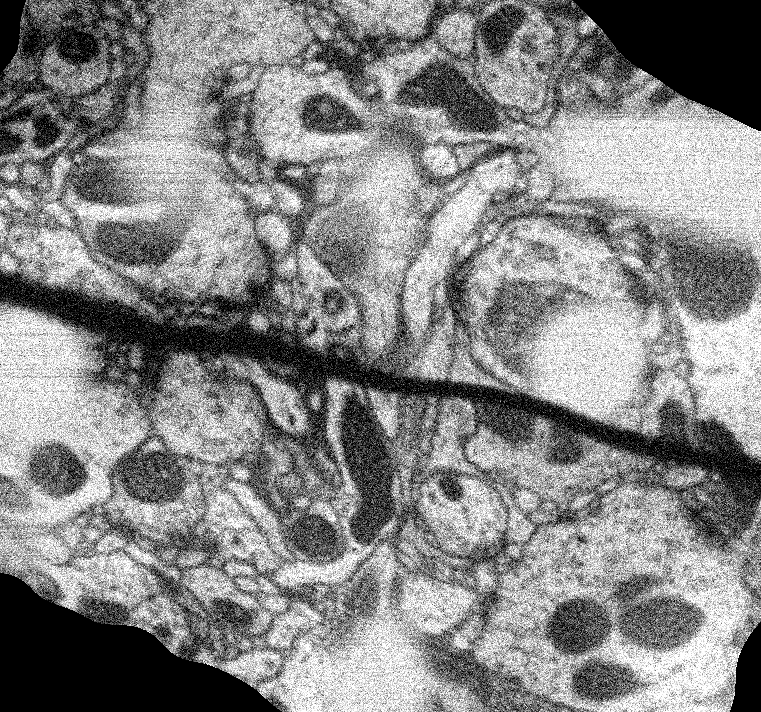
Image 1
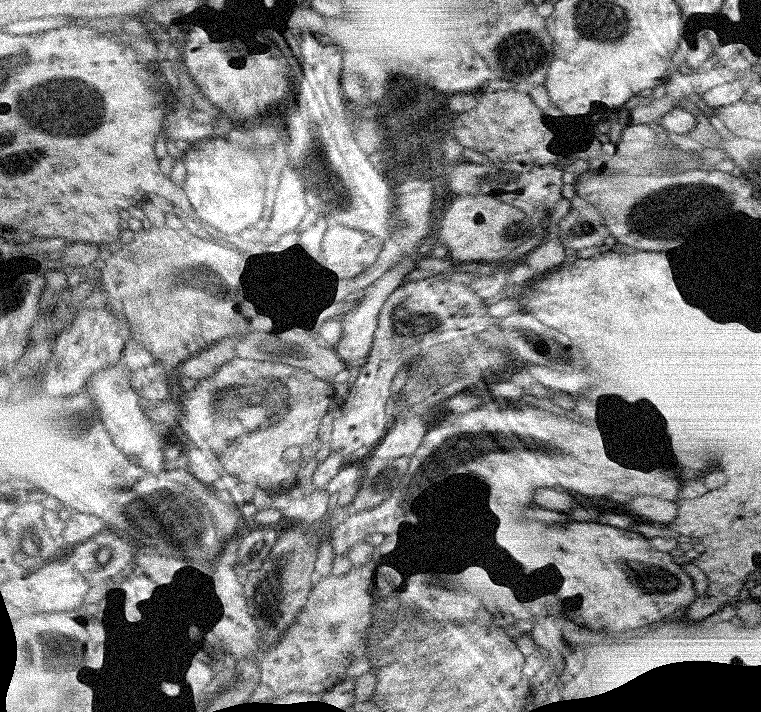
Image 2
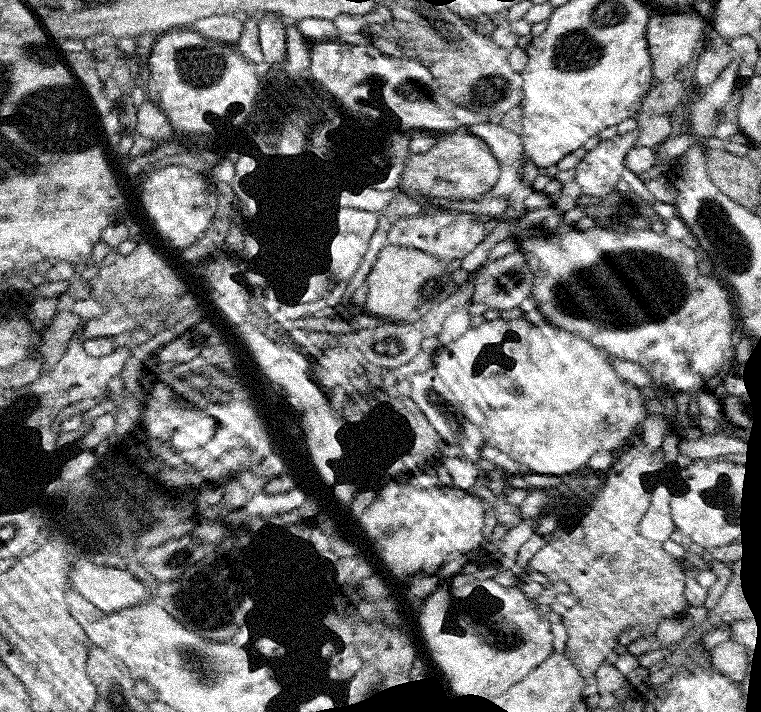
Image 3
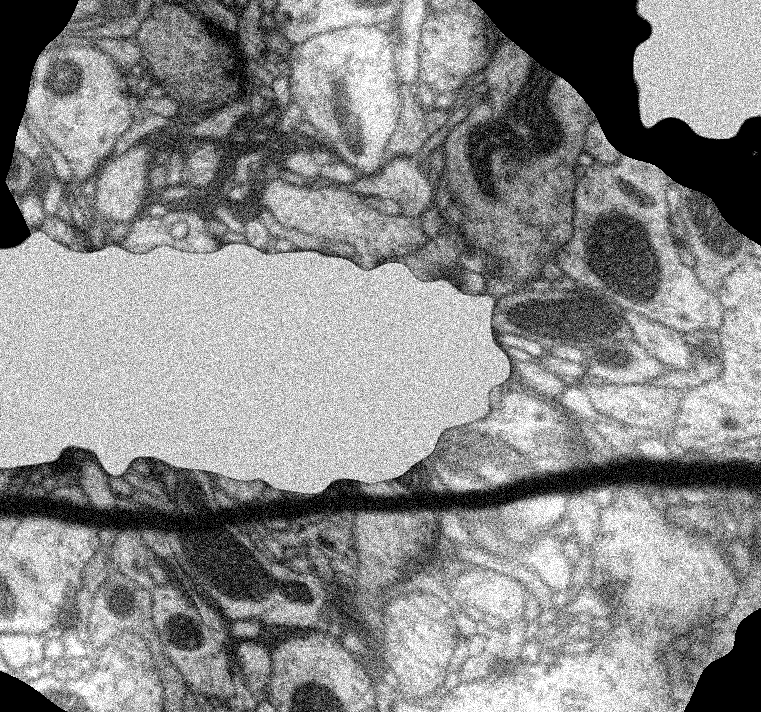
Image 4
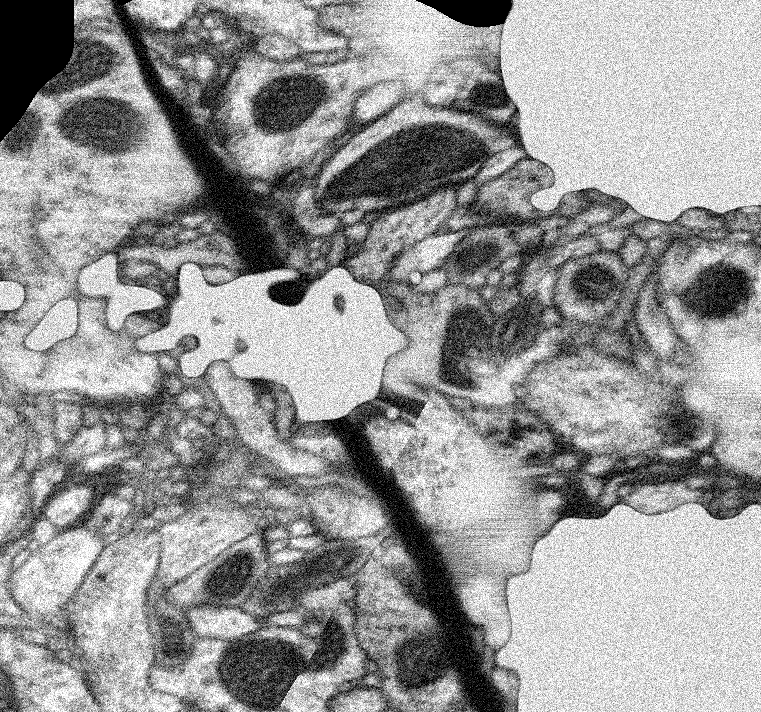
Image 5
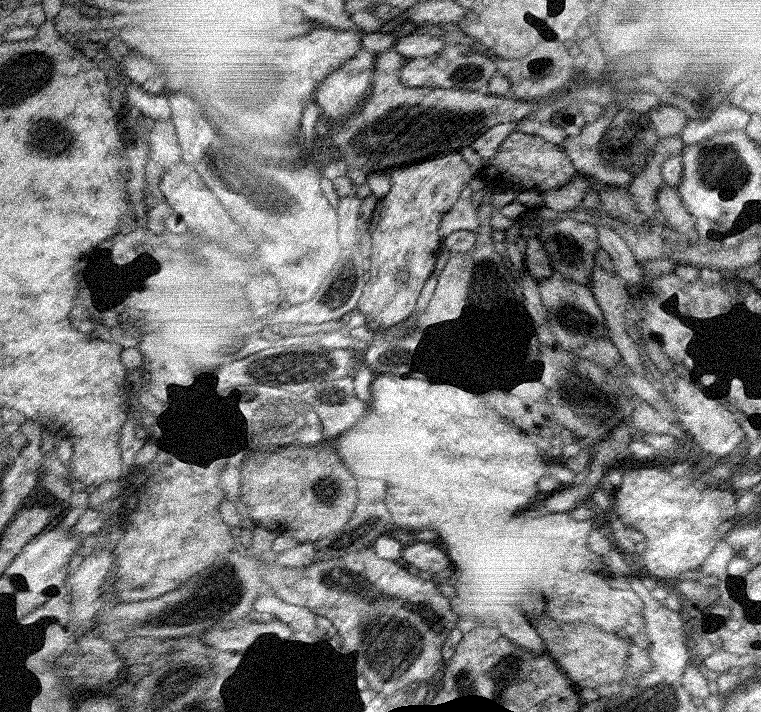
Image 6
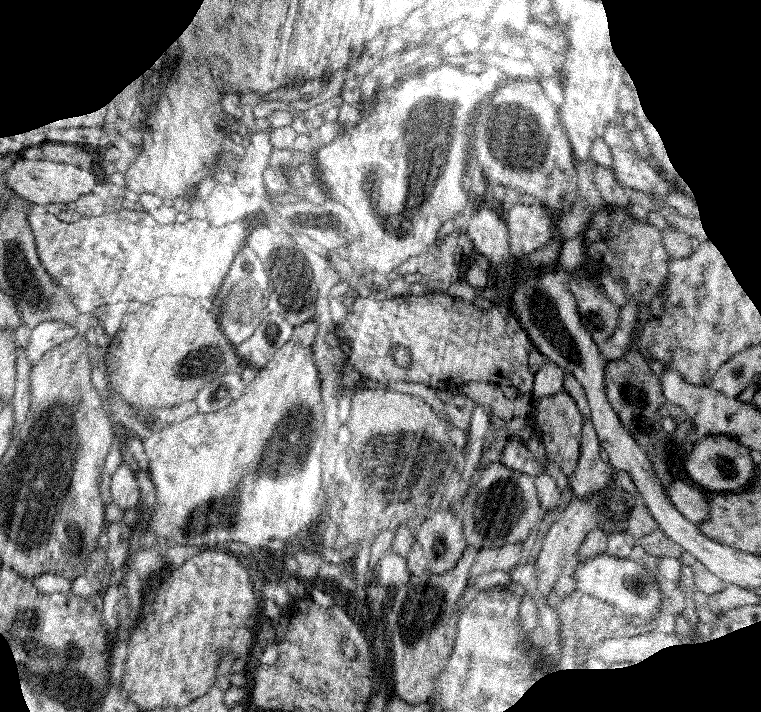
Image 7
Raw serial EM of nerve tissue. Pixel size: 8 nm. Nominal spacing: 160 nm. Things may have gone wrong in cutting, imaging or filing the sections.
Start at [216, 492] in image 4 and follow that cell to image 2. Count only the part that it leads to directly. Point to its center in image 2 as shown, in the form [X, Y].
[535, 188]

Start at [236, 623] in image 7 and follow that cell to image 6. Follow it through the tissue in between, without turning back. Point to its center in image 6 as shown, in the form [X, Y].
[558, 566]

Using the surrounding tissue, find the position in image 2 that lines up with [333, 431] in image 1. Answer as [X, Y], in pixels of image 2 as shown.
[390, 192]

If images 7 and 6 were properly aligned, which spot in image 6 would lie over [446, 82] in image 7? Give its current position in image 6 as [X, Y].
[180, 116]

